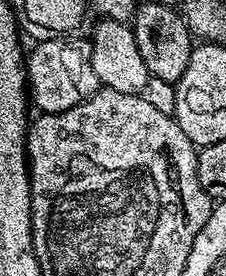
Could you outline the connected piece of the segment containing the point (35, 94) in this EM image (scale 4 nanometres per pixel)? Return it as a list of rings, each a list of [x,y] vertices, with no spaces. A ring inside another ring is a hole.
[[[53,36],[50,38],[46,38],[35,43],[36,47],[33,48],[32,54],[31,50],[30,53],[27,55],[26,58],[26,69],[28,72],[28,88],[30,91],[30,98],[31,101],[34,103],[35,109],[37,106],[37,111],[40,114],[61,114],[62,112],[66,112],[70,108],[74,108],[78,104],[82,104],[89,98],[90,96],[94,96],[97,90],[101,89],[100,81],[98,80],[98,76],[94,76],[94,64],[92,63],[92,47],[91,45],[85,44],[84,46],[80,42],[76,42],[80,40],[73,40],[71,37],[68,36]]]

